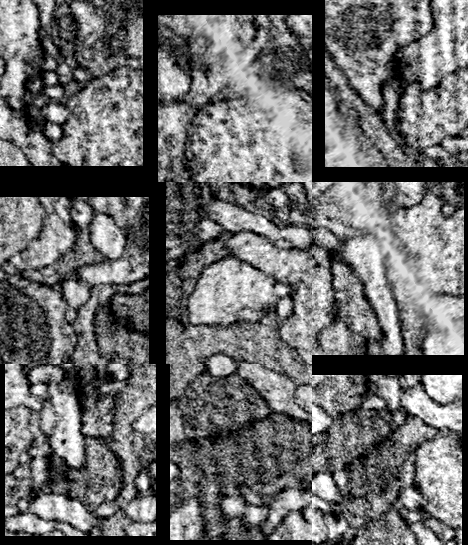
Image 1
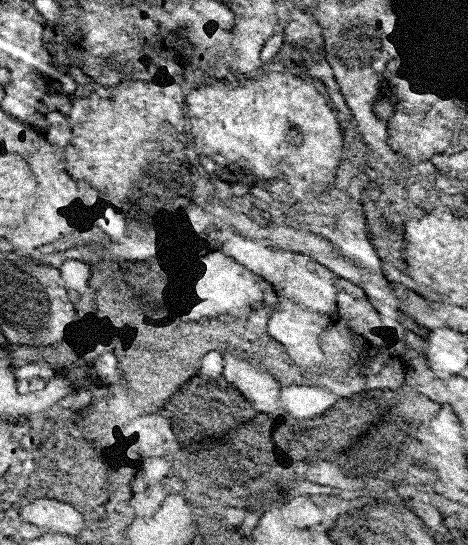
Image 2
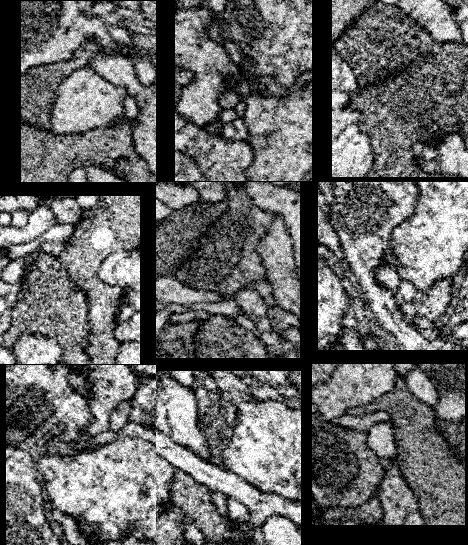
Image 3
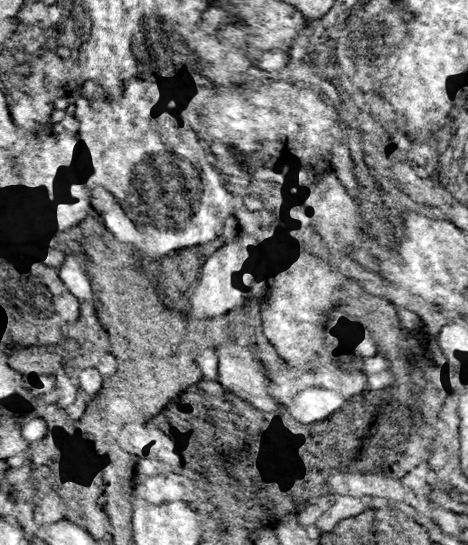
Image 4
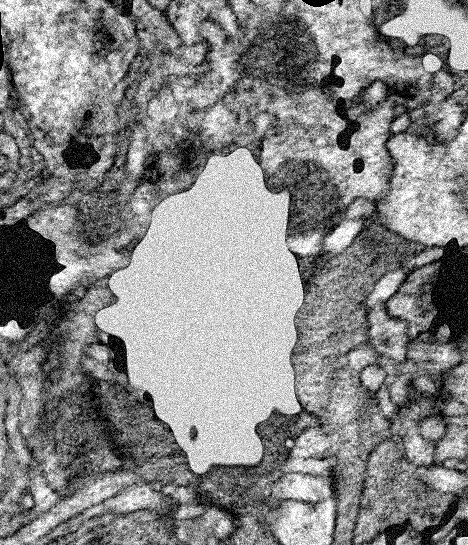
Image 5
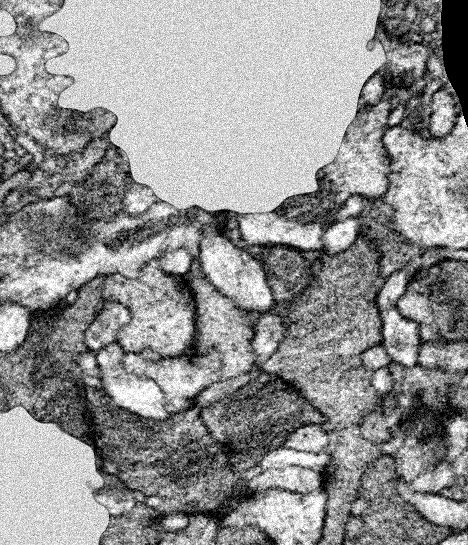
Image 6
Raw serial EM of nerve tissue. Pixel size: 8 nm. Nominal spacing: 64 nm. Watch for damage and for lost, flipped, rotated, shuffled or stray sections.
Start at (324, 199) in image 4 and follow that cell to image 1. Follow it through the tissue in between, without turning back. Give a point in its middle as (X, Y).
(360, 252)

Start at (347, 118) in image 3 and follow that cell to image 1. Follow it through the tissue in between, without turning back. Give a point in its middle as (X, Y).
(146, 509)

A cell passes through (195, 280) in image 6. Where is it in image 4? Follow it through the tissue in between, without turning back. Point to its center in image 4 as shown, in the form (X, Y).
(238, 371)

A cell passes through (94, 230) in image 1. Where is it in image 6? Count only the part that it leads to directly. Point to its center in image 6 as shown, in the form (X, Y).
(340, 237)

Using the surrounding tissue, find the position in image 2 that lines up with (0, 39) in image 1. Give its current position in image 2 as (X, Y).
(4, 47)

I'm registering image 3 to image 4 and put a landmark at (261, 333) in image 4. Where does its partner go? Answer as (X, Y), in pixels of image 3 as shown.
(133, 148)

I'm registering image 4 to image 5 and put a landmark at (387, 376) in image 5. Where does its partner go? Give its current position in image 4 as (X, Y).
(78, 378)

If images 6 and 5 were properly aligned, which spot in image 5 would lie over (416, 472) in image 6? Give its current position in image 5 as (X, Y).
(417, 448)

